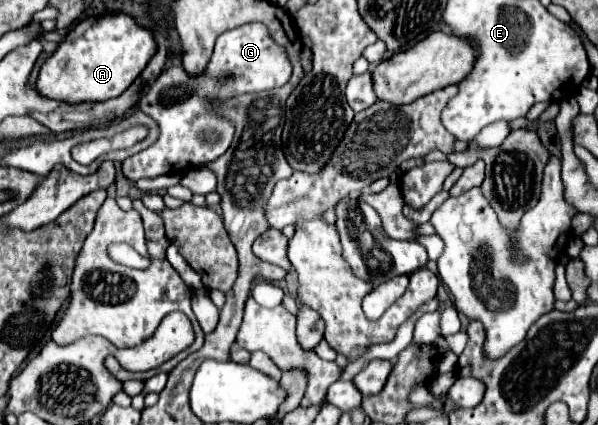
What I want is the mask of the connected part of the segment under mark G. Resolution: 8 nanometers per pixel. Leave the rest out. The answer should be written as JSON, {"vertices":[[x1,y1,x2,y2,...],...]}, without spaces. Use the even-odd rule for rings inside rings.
{"vertices":[[250,23,226,31,218,37,214,53,204,69,204,75,192,77,184,71,182,65,172,65,160,73,152,89,138,101,138,107,148,113,160,125,160,137,154,145,140,151,138,155,128,157,122,163,122,171,130,181,158,175,182,175,188,169,210,163,218,159,232,143,234,127,232,121,210,113,214,103,226,103,244,93,260,93,284,85,290,79,292,65,286,57,286,51,272,43,264,25],[214,129,220,133,218,143,202,143,198,139,200,131]]}

